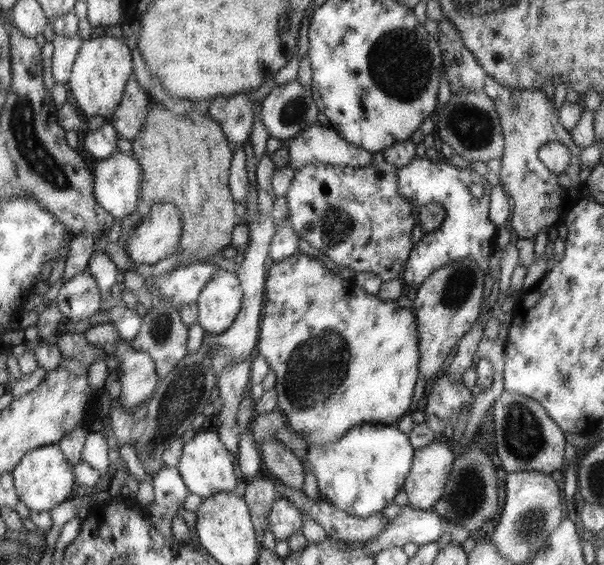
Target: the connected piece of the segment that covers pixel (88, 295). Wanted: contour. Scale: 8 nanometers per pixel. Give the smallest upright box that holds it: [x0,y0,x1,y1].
[55,270,100,321]

